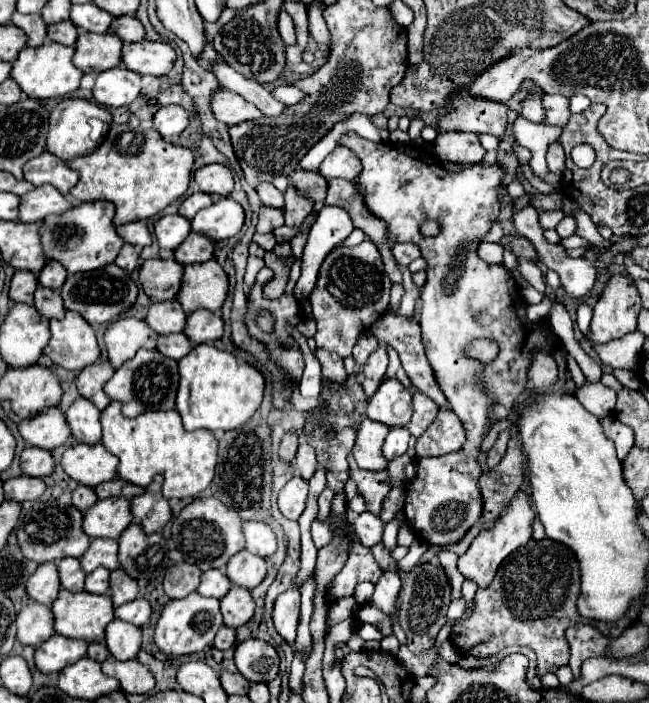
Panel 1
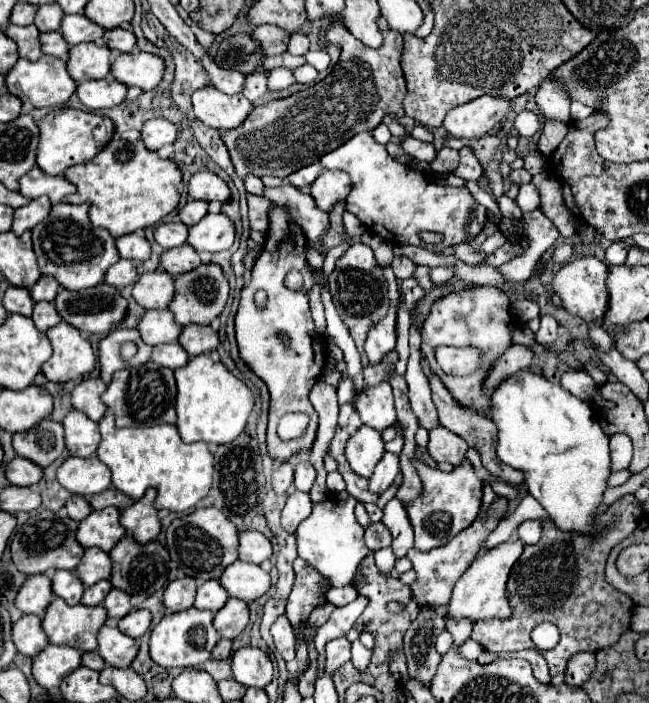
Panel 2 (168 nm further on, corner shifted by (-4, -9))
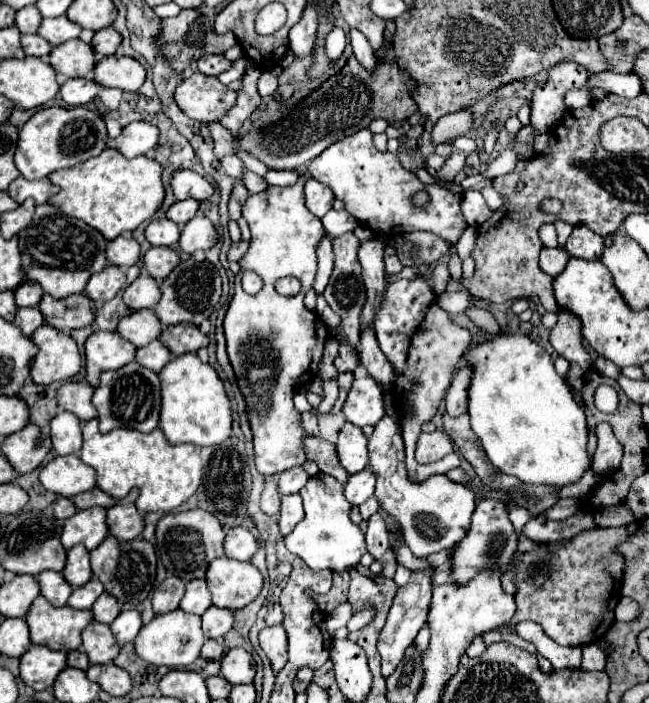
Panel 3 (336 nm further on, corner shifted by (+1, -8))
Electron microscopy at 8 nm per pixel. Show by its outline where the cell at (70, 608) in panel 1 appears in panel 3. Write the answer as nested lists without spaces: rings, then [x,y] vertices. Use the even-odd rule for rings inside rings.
[[[41,596],[33,600],[33,606],[25,616],[33,644],[63,652],[71,652],[81,646],[81,632],[91,620],[91,610],[75,610],[69,606],[55,608]]]

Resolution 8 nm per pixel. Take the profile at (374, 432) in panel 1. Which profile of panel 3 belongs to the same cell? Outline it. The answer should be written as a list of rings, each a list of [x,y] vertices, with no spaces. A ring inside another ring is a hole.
[[[345,422],[337,438],[337,456],[347,474],[357,474],[367,468],[367,438],[361,428]]]

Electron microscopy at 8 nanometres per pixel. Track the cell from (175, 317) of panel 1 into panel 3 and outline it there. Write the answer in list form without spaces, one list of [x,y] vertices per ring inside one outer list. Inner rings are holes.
[[[137,310],[121,318],[117,332],[137,348],[153,342],[161,334],[161,322],[155,318],[153,310]]]

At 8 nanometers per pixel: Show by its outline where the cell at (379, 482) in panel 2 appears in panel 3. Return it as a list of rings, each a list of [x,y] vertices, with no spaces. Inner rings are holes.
[[[361,470],[345,482],[345,498],[351,506],[361,506],[375,490],[375,476],[369,470]]]

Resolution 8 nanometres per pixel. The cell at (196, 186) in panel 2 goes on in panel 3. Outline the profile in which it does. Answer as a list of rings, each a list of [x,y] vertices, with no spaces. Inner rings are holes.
[[[177,170],[177,174],[173,174],[171,178],[171,188],[177,200],[193,198],[201,202],[211,198],[211,194],[215,192],[213,186],[193,170]]]

